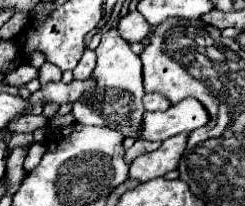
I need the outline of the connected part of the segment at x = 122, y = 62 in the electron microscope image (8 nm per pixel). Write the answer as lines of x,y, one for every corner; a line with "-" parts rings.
112,28
104,32
100,46
96,48
98,62
94,68
94,80
96,88
86,92
72,108
72,114
76,122
80,124
90,124
90,126
108,126
120,130
124,136
136,138
140,132
142,124
142,96
144,96
144,86
142,86
142,64
140,58
130,50
130,44
120,38
118,30

